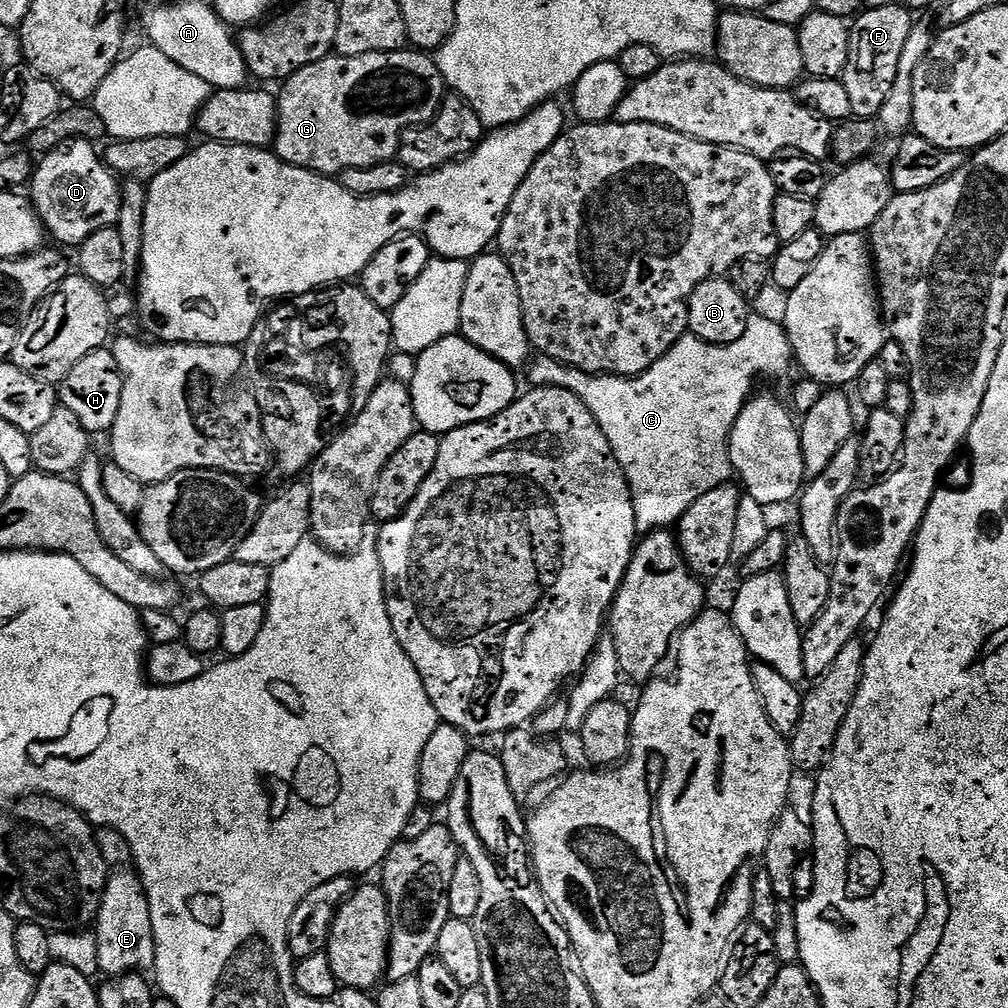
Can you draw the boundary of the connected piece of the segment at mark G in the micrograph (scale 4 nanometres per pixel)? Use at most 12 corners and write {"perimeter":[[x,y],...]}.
{"perimeter":[[416,50],[322,58],[275,97],[274,154],[396,160],[446,85]]}

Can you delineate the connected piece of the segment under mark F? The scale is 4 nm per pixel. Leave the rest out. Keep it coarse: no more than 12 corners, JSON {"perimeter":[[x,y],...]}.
{"perimeter":[[903,3],[851,21],[842,79],[855,119],[879,117],[914,27]]}

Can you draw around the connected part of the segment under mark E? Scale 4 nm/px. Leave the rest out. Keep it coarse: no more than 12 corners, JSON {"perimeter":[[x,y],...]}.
{"perimeter":[[132,870],[104,883],[94,921],[99,971],[156,963],[150,906]]}

